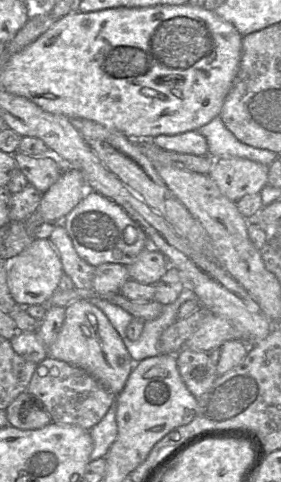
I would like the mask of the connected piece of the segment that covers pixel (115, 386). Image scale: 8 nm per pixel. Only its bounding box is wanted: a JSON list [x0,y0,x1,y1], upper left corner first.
[47,300,135,396]

